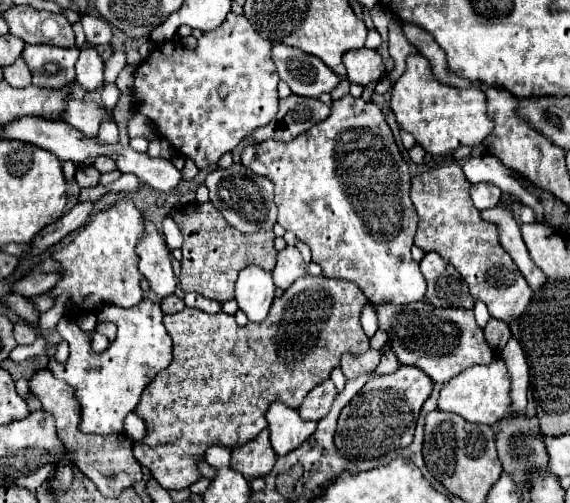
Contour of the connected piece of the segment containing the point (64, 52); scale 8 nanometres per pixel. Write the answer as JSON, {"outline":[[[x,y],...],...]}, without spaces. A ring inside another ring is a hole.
{"outline":[[[28,44],[22,52],[22,58],[32,70],[32,84],[42,88],[58,88],[76,78],[74,64],[78,60],[78,54],[78,48]]]}

